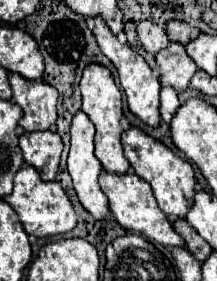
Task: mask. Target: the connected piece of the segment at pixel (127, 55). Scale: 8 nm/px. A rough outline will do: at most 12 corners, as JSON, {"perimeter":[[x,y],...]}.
{"perimeter":[[103,18],[93,34],[113,62],[129,110],[147,126],[161,124],[159,76]]}

